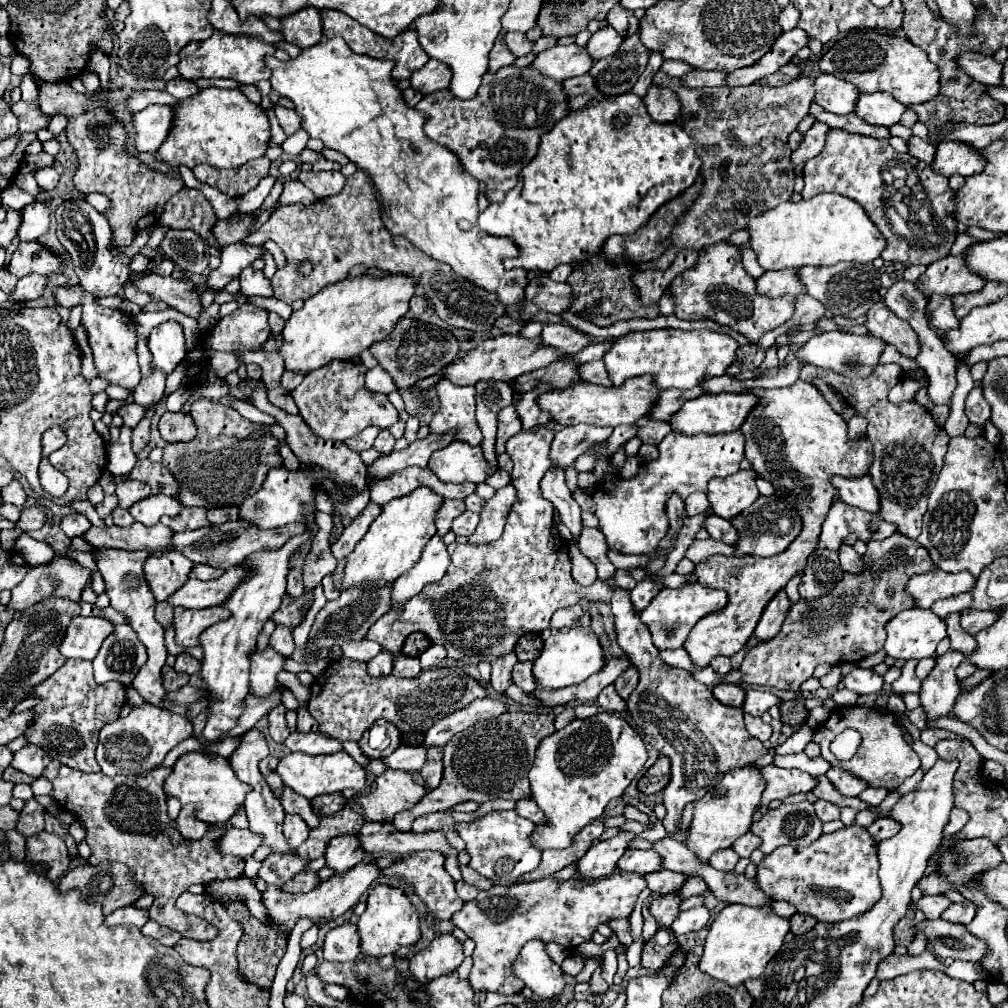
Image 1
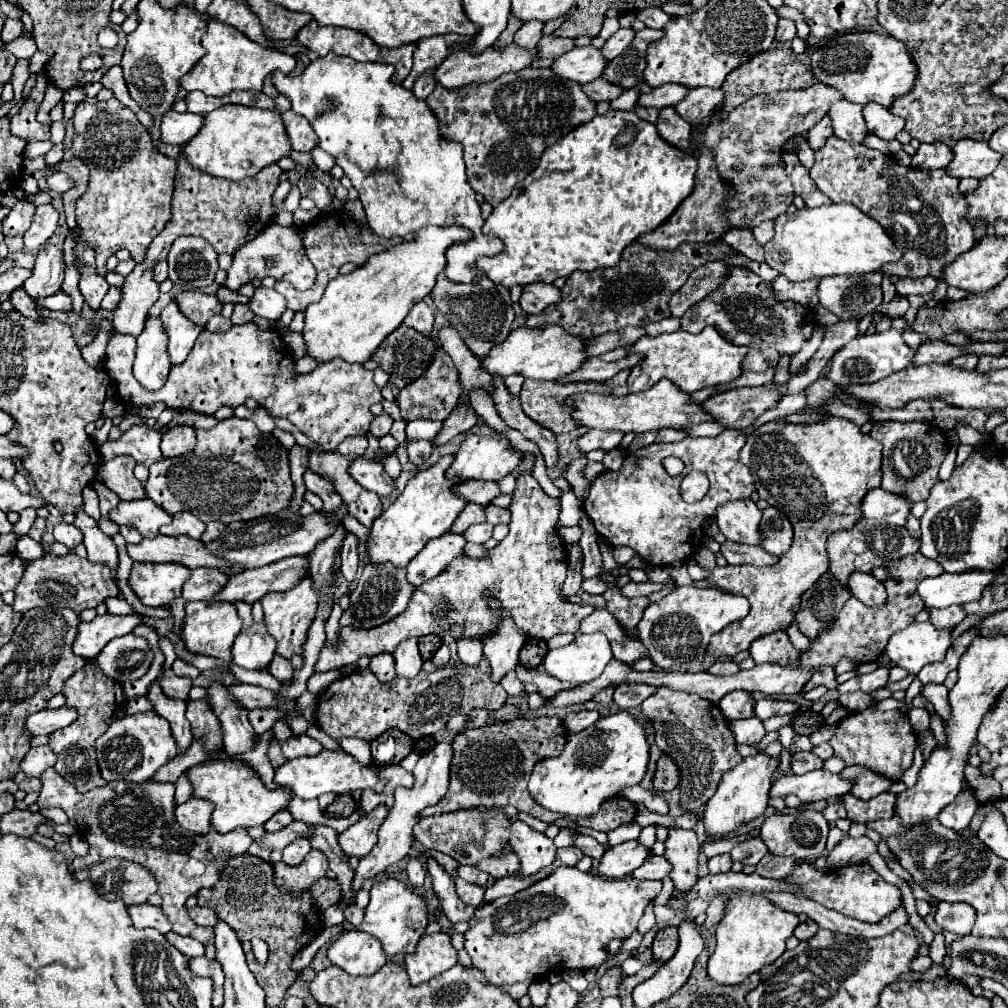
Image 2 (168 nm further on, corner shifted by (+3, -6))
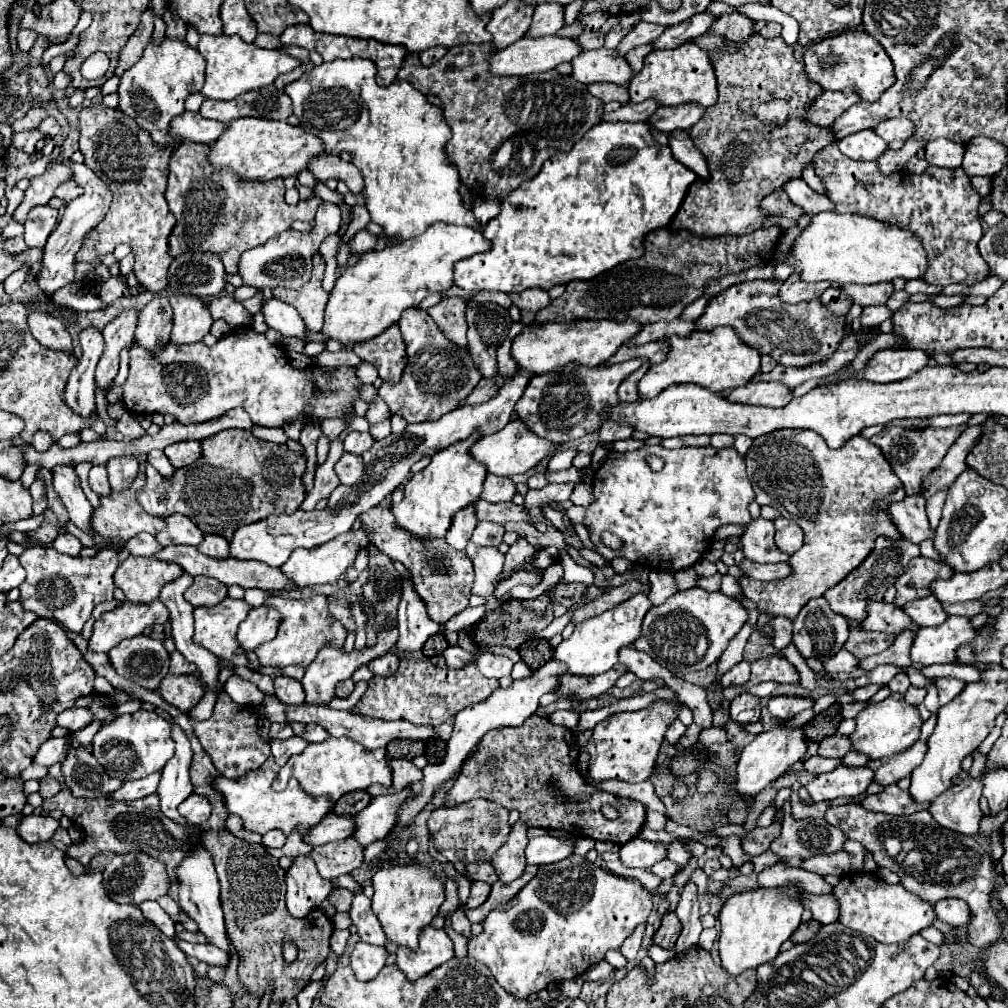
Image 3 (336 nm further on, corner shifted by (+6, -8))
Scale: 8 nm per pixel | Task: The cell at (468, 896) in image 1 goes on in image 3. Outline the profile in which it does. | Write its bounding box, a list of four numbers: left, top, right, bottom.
[462,881,490,909]

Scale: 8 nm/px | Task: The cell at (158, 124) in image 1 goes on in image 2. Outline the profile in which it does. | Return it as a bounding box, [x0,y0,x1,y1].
[161,111,203,145]

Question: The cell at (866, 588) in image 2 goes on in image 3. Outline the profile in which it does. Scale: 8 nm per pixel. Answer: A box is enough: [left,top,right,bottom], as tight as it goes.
[864,601,918,633]

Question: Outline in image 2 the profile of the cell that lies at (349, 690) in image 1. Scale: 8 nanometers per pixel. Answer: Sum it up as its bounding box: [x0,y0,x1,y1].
[317,657,507,741]

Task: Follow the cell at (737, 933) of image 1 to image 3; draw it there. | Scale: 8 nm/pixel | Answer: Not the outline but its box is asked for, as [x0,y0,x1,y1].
[720,887,802,975]

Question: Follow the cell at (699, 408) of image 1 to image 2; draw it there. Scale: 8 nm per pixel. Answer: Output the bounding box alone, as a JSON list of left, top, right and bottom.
[703,387,781,429]

